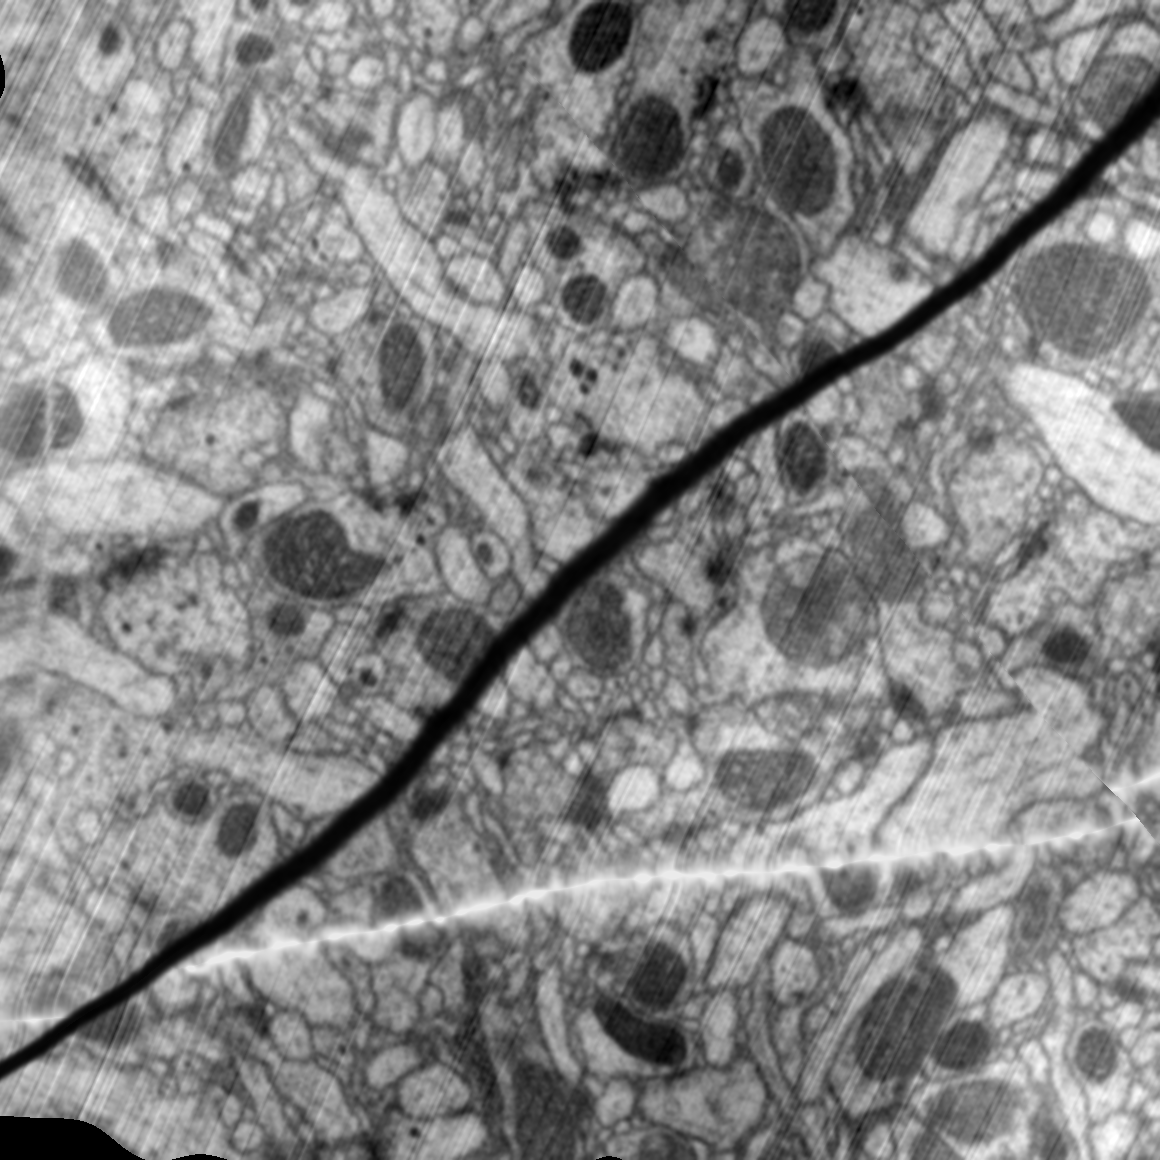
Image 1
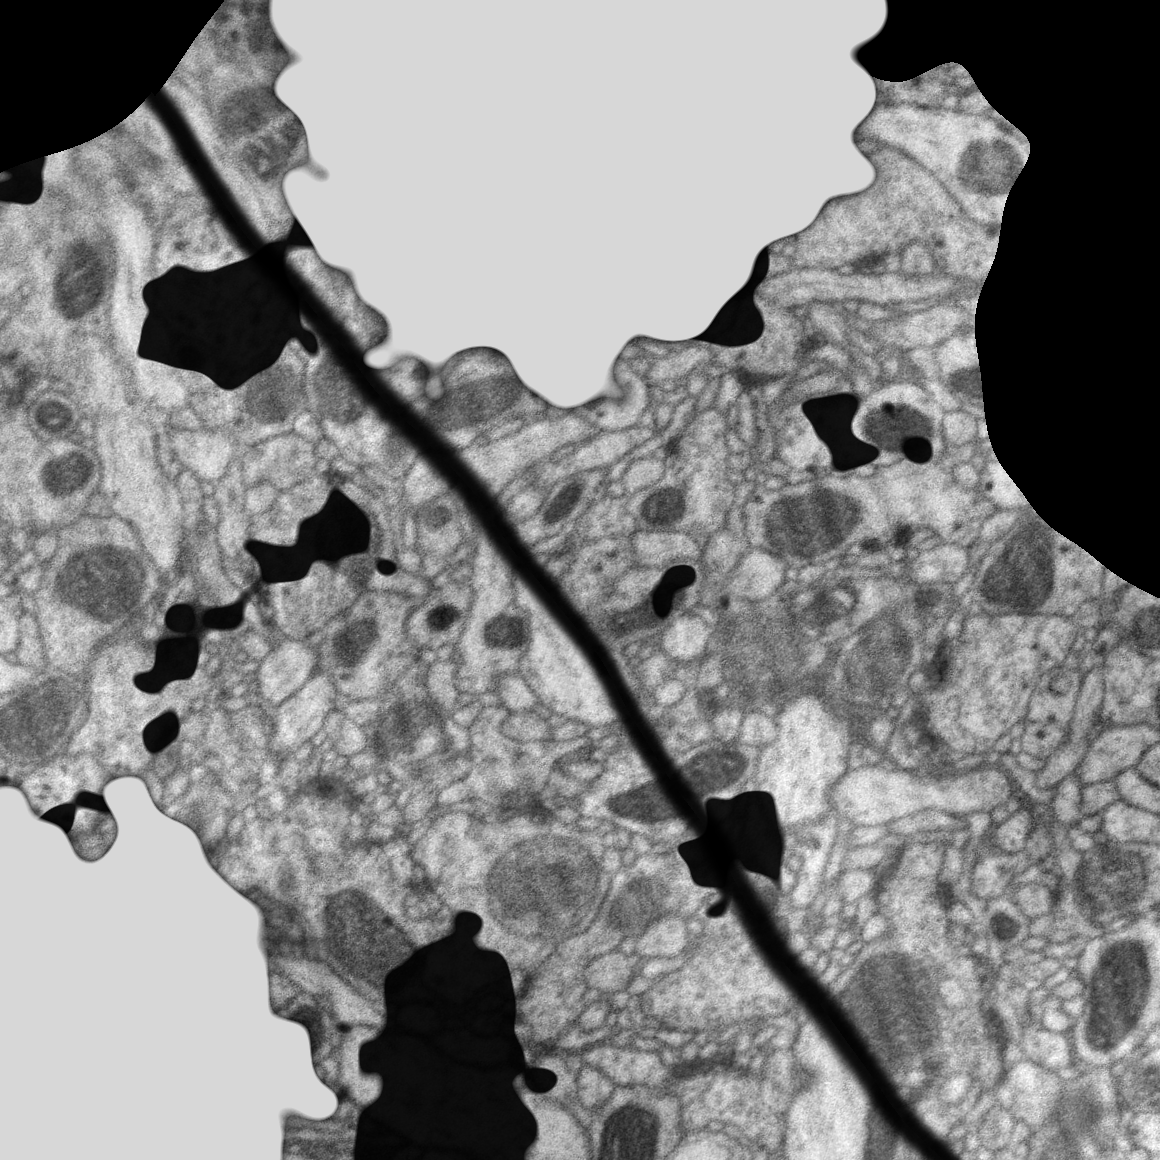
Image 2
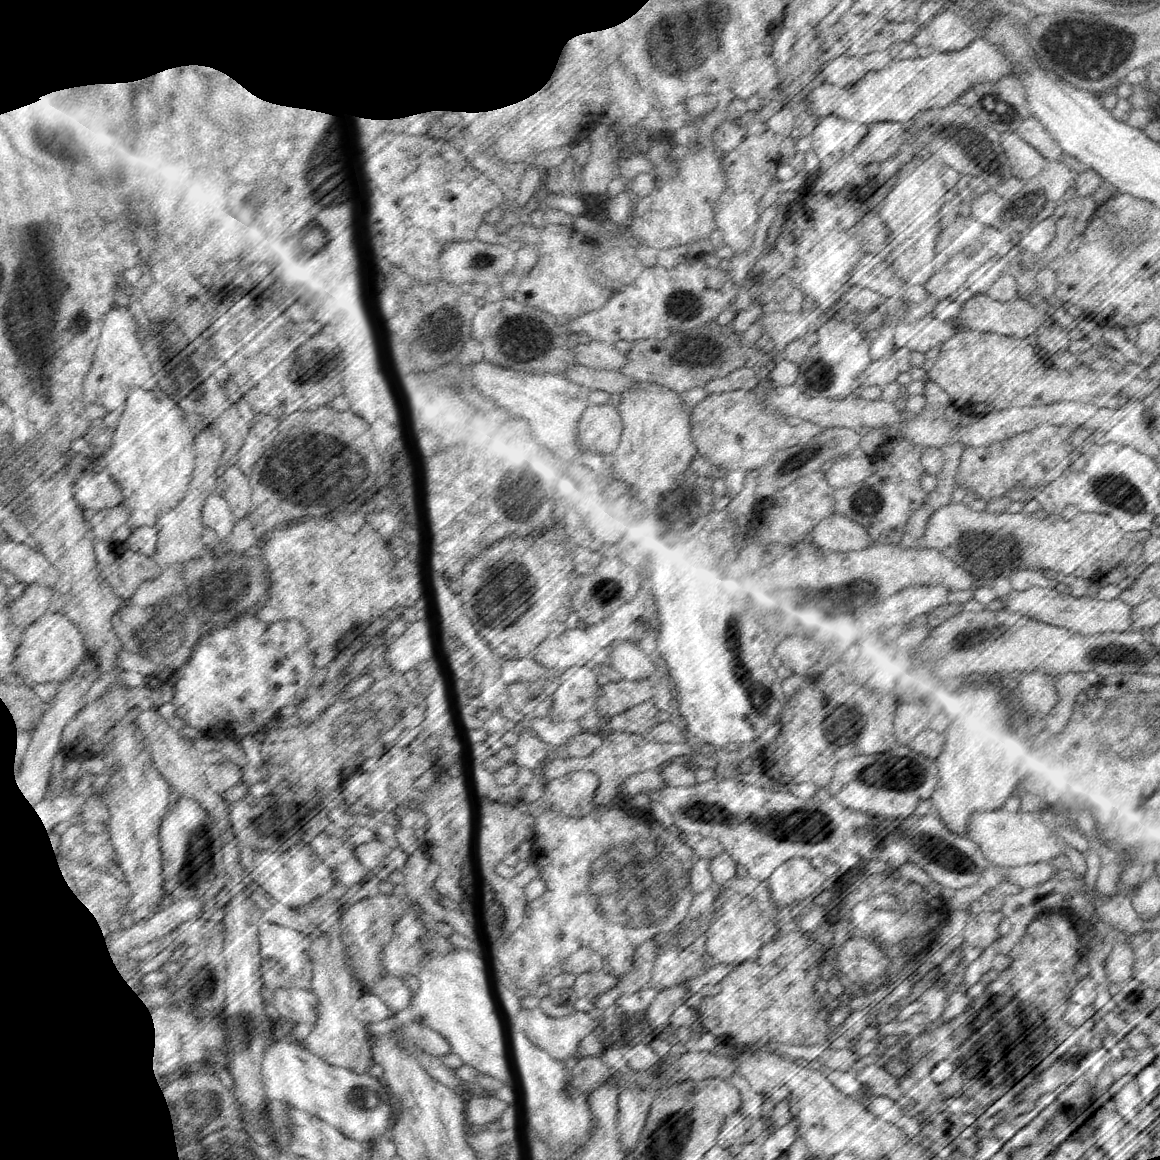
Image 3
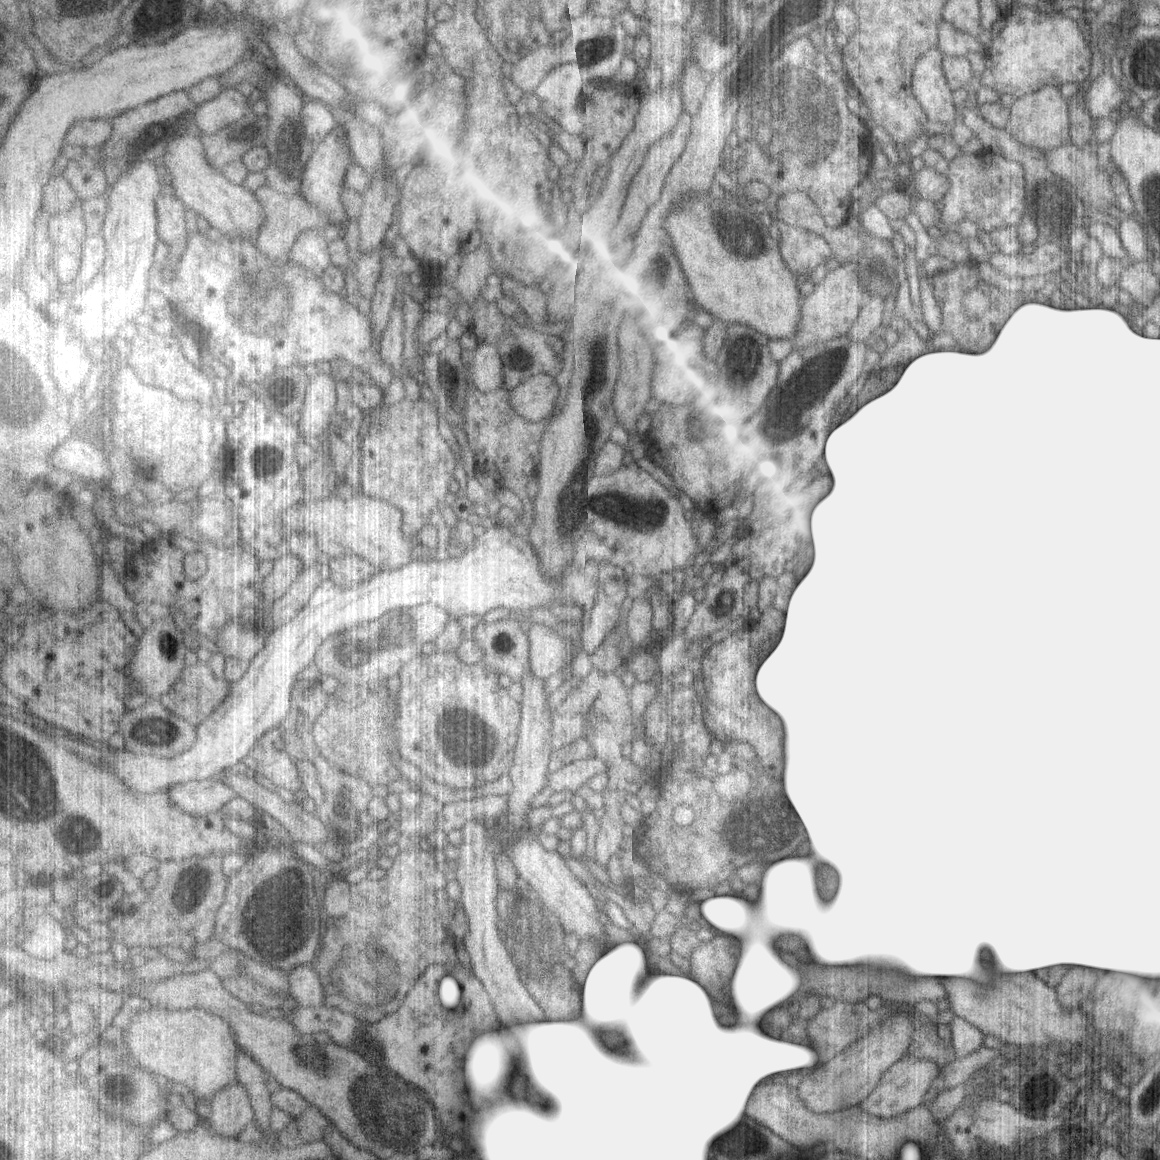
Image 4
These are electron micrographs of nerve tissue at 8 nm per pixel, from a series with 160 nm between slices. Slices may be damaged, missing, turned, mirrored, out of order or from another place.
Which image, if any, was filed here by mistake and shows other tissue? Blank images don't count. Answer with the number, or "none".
none

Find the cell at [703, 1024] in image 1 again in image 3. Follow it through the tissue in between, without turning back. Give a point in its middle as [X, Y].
[166, 922]

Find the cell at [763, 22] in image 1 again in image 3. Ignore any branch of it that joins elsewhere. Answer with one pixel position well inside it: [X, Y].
[1091, 617]

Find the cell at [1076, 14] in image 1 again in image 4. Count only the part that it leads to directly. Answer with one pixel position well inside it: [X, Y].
[951, 43]

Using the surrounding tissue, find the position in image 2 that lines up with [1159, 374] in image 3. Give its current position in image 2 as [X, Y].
[933, 316]

